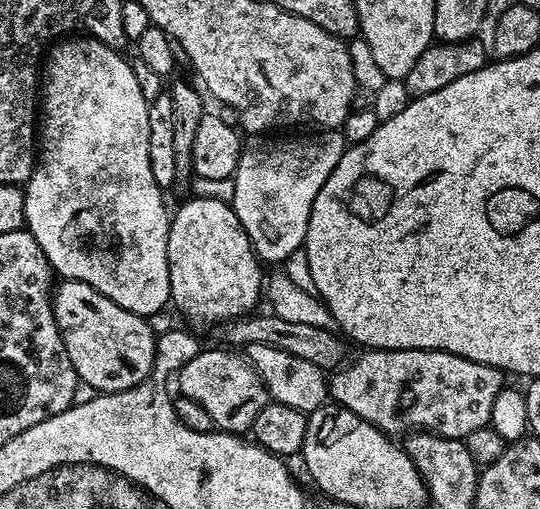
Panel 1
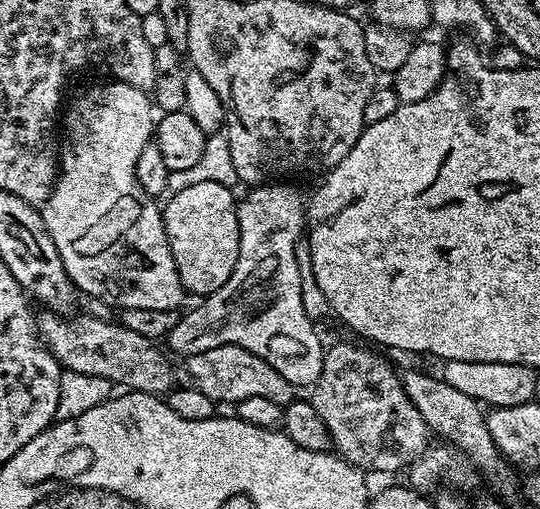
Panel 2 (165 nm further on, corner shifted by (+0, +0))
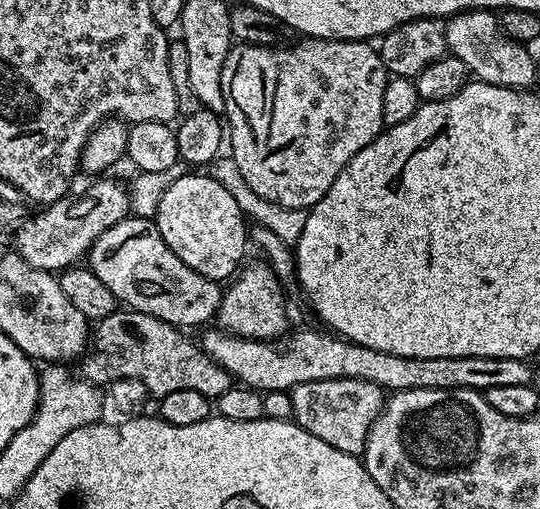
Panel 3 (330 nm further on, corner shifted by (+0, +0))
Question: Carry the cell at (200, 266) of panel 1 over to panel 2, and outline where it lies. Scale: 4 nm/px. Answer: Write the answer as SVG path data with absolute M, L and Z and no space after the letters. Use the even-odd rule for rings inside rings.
M198 182L198 186L186 186L186 190L178 190L171 193L167 197L168 205L163 205L162 211L164 213L164 229L168 235L168 245L172 251L172 257L176 263L178 270L178 278L182 282L185 293L196 295L196 298L203 298L209 296L211 292L216 292L226 282L226 278L230 278L230 274L234 274L234 266L238 262L238 242L240 241L240 231L238 230L238 214L236 213L236 206L238 203L237 197L232 197L233 189L226 184L219 184L218 182Z

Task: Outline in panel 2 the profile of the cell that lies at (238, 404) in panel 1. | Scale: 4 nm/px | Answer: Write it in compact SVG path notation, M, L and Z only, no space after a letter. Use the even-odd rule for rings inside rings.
M44 310L41 313L38 316L40 338L44 345L52 351L52 357L58 361L61 369L94 378L106 378L112 385L120 387L121 384L124 387L121 389L131 390L136 394L167 394L177 387L176 372L167 360L169 357L163 351L160 353L156 349L159 347L153 341L142 338L142 334L125 328L119 322L111 324L110 321L99 320L96 316L76 316L73 320L64 320L68 318L61 318L54 312Z

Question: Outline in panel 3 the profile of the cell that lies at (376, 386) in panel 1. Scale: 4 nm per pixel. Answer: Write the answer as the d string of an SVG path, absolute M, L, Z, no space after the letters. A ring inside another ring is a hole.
M330 378L318 382L302 382L291 389L292 420L301 433L322 438L334 450L360 458L364 455L364 443L370 434L370 426L384 408L385 389L374 382L358 378Z

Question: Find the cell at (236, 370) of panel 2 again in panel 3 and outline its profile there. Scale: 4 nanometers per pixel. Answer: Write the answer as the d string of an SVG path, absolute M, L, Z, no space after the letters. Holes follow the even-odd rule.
M117 310L95 325L92 347L80 362L81 377L97 386L107 386L119 379L138 379L156 398L173 390L198 390L198 394L209 398L226 394L234 386L232 376L188 336L191 335L187 331L145 312Z

